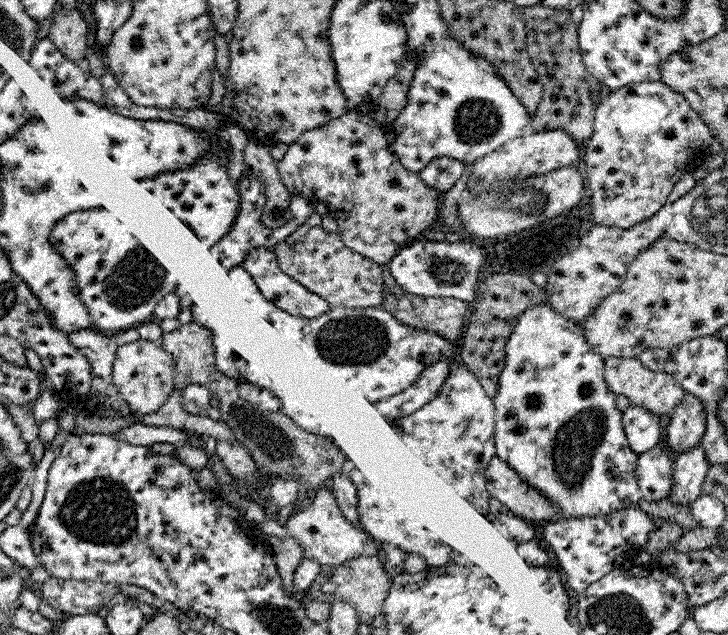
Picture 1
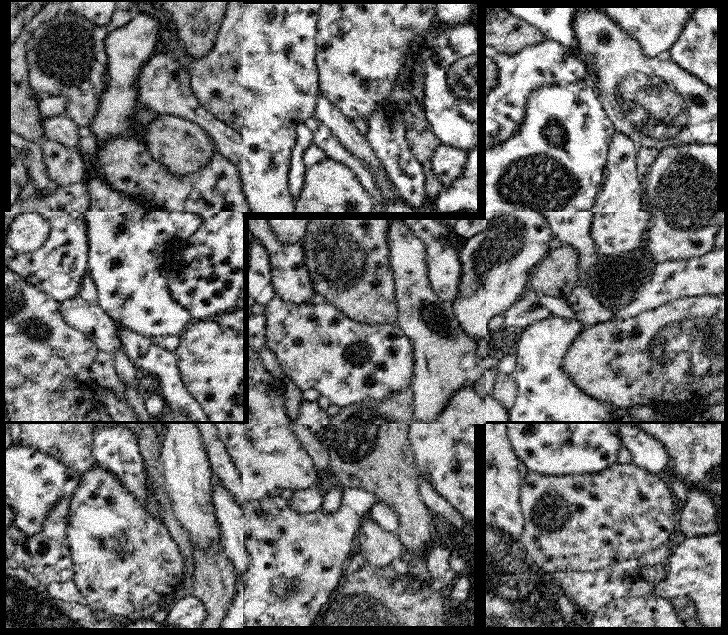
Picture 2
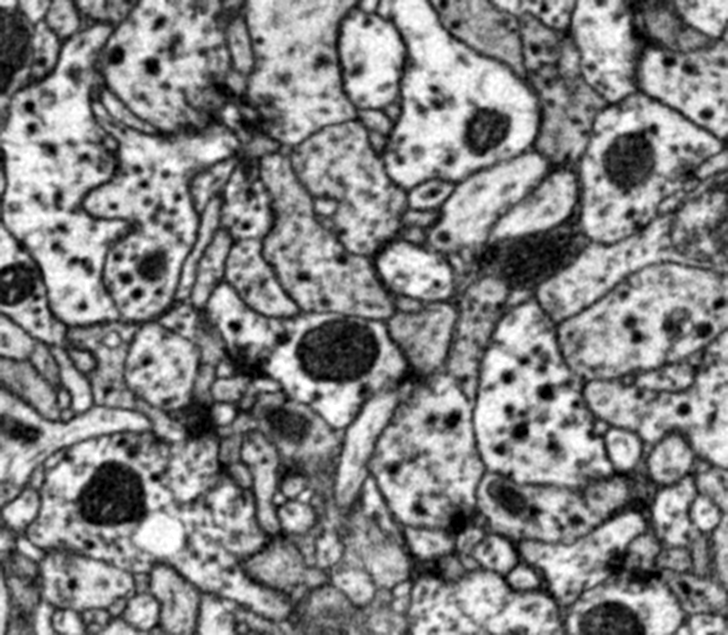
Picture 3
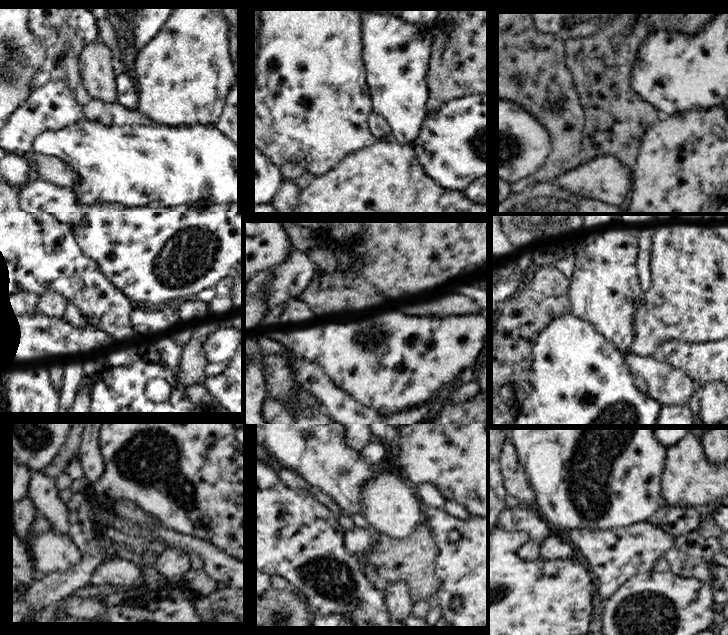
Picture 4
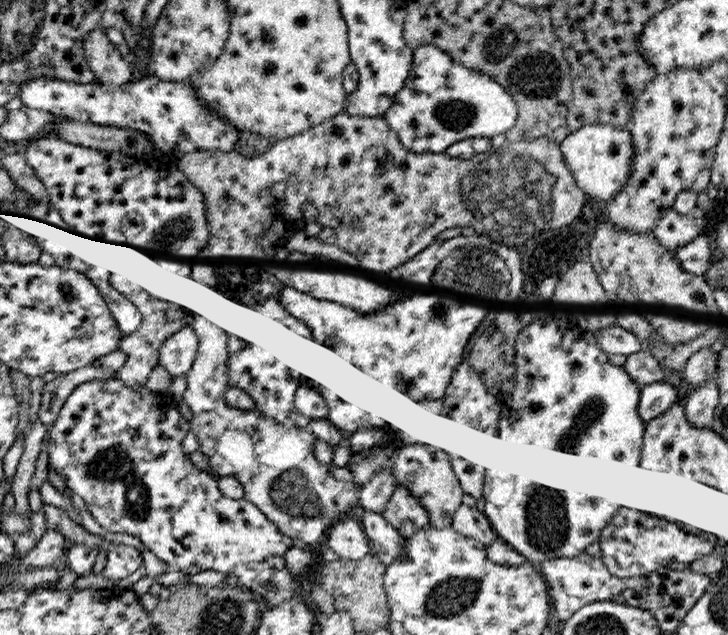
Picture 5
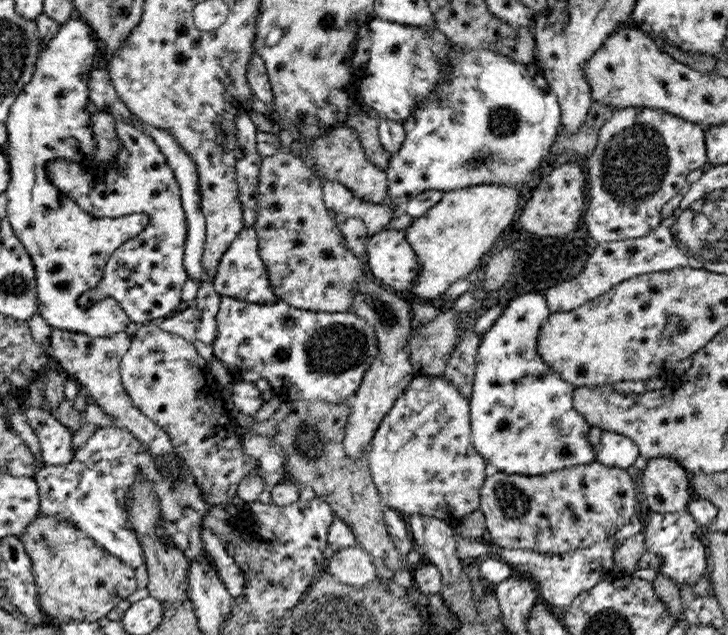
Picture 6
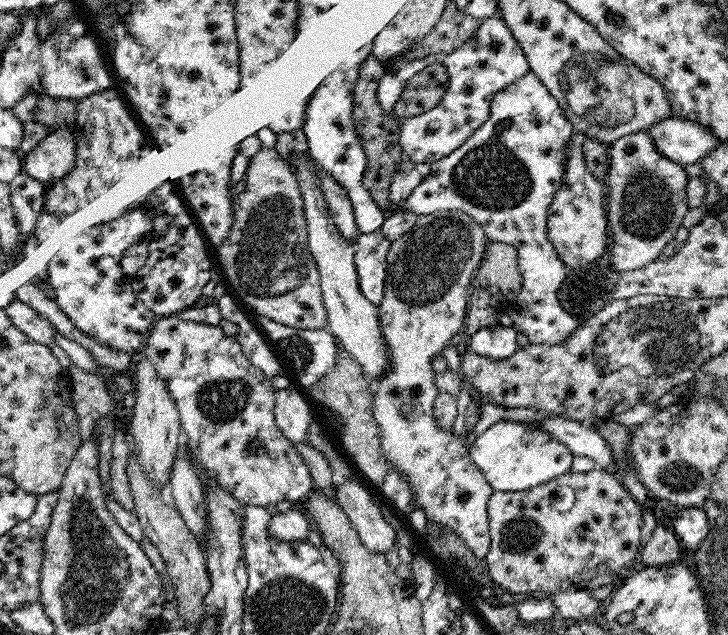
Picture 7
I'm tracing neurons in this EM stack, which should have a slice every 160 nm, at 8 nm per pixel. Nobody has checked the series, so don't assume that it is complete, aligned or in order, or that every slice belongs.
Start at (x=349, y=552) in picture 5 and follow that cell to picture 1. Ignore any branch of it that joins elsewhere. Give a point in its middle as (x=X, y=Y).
(x=323, y=531)

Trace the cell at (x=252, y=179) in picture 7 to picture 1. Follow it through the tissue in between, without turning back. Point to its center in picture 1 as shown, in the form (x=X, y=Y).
(x=320, y=261)

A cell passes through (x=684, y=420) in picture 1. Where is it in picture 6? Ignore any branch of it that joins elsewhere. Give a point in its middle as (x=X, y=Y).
(x=666, y=484)

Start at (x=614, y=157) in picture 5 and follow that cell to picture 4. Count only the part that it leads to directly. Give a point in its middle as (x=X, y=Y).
(x=607, y=179)

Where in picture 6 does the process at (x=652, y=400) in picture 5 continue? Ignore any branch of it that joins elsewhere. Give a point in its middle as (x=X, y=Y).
(x=615, y=450)

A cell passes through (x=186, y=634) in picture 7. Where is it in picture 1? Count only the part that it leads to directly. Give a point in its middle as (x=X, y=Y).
(x=125, y=620)

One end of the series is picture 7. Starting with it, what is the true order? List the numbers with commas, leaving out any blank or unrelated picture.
7, 2, 6, 3, 1, 4, 5

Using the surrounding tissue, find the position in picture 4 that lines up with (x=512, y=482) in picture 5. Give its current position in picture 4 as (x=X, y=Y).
(x=550, y=467)

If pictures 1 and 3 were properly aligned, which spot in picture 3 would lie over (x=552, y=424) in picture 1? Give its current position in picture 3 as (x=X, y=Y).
(x=539, y=437)

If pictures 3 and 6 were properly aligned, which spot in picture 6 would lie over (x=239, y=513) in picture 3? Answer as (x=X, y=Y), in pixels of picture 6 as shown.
(x=239, y=513)

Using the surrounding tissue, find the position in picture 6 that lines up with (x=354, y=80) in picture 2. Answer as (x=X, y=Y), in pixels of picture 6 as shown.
(x=301, y=72)

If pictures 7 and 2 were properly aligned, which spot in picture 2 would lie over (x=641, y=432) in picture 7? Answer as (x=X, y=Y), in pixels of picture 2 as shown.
(x=682, y=429)

